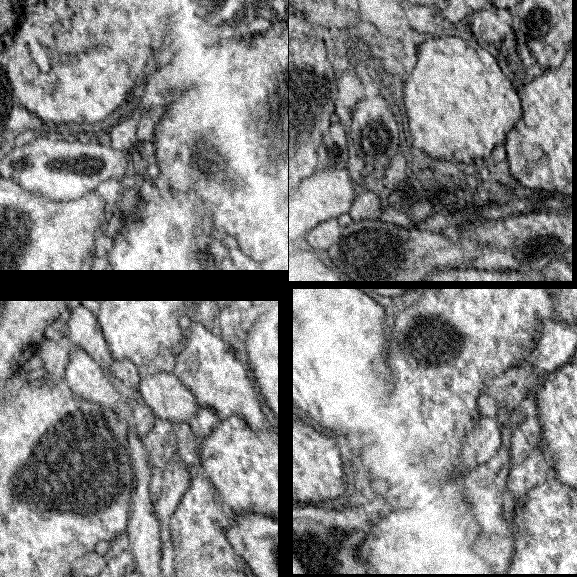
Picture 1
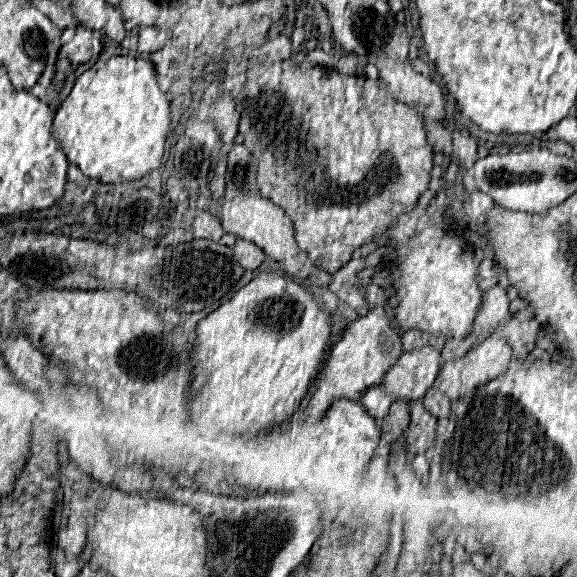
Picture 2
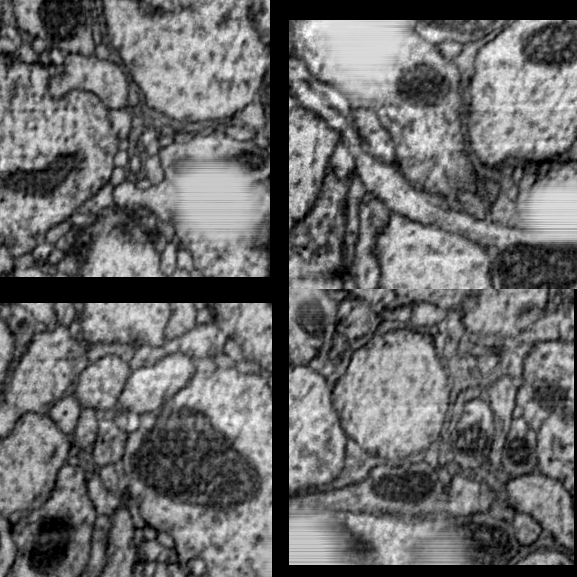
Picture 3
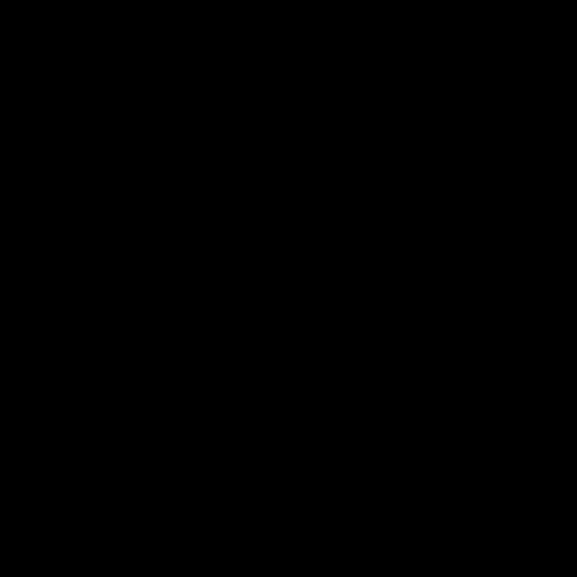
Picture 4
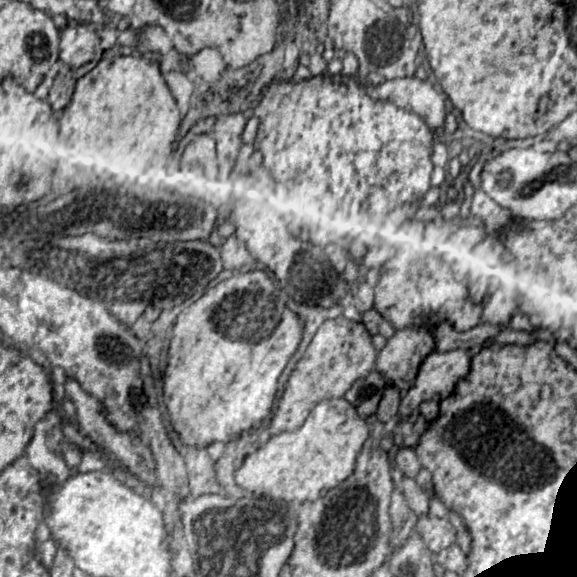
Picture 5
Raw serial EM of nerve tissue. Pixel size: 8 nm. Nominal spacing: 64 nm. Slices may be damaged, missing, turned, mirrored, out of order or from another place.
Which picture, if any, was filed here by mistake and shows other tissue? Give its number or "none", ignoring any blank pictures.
none

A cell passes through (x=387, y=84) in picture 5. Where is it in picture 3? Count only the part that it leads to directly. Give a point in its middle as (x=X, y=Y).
(x=104, y=78)

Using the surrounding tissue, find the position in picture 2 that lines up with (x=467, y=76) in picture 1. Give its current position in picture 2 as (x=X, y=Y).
(x=105, y=96)

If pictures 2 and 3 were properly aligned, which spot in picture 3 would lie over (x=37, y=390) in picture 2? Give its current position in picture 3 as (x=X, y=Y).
(x=319, y=115)

